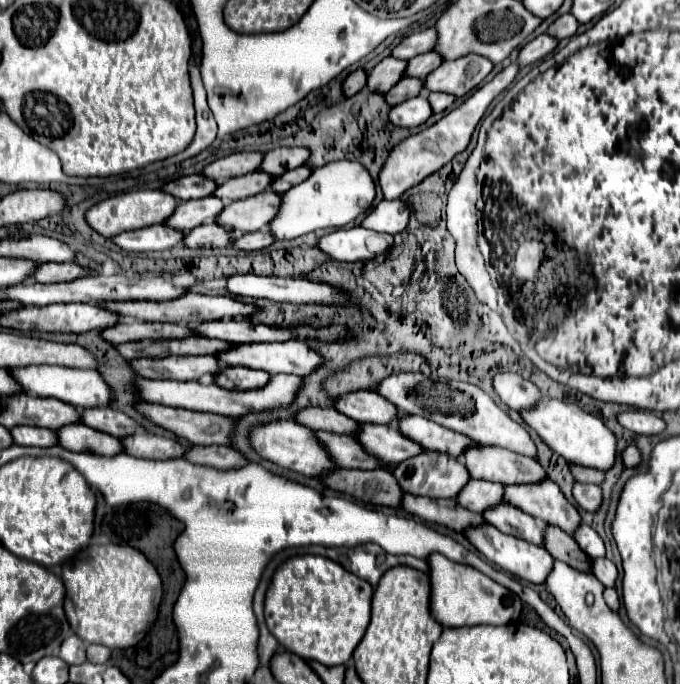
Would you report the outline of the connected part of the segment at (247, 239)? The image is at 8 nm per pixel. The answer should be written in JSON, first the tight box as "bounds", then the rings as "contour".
{"bounds":[231,229,275,251],"contour":[[[261,229],[261,231],[255,231],[255,233],[243,233],[241,237],[233,239],[231,247],[235,249],[241,249],[241,251],[257,251],[257,249],[263,249],[267,245],[271,245],[275,239],[269,235],[267,229]]]}

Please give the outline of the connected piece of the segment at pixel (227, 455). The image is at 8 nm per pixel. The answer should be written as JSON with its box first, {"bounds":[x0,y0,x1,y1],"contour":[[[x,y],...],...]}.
{"bounds":[183,445,247,469],"contour":[[[191,445],[189,451],[185,451],[183,459],[191,463],[199,463],[199,465],[209,465],[215,469],[247,465],[247,459],[241,453],[237,453],[231,447],[223,447],[223,445],[207,445],[207,447]]]}

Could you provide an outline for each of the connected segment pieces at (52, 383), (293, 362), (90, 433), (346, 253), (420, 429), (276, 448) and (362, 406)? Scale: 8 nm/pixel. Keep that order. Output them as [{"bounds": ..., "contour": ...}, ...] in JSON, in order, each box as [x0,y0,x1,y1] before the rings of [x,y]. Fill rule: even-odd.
[{"bounds":[9,367,111,409],"contour":[[[15,367],[15,371],[9,371],[9,375],[13,375],[25,393],[33,393],[37,397],[53,397],[79,409],[107,405],[111,399],[111,391],[97,371],[75,371],[73,367]]]},{"bounds":[215,341,323,375],"contour":[[[287,341],[287,343],[243,343],[231,345],[231,351],[219,351],[215,355],[219,359],[219,367],[251,367],[261,369],[271,375],[275,373],[291,373],[291,375],[309,375],[323,359],[311,351],[303,341]]]},{"bounds":[57,423,123,455],"contour":[[[71,423],[69,427],[61,427],[57,433],[59,445],[67,451],[87,451],[97,455],[115,455],[123,451],[121,441],[117,437],[85,427],[83,423]]]},{"bounds":[317,227,393,261],"contour":[[[363,227],[337,229],[323,235],[317,247],[335,261],[365,261],[373,259],[393,245],[393,237],[387,233],[375,233]]]},{"bounds":[397,415,471,457],"contour":[[[401,415],[397,419],[397,427],[403,435],[407,435],[411,441],[419,443],[423,449],[429,451],[441,451],[451,457],[461,457],[467,447],[471,447],[471,439],[455,433],[451,429],[445,429],[437,425],[435,421],[429,421],[425,417],[417,415]]]},{"bounds":[249,419,335,477],"contour":[[[277,419],[277,421],[263,423],[263,425],[255,425],[249,431],[249,443],[259,457],[263,457],[279,467],[307,475],[307,477],[319,477],[323,471],[331,471],[335,467],[333,461],[329,459],[327,451],[317,443],[313,431],[309,427],[297,425],[295,421]]]},{"bounds":[333,391,397,423],"contour":[[[351,391],[335,399],[333,407],[343,411],[343,415],[355,419],[357,423],[393,423],[397,407],[387,399],[375,395],[373,391]]]}]

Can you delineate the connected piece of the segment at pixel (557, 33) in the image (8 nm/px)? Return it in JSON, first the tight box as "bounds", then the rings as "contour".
{"bounds":[547,13,579,41],"contour":[[[567,13],[567,15],[561,15],[559,19],[555,19],[555,21],[547,27],[547,35],[563,41],[563,39],[567,39],[567,37],[573,37],[575,31],[577,31],[577,27],[579,27],[579,23],[575,21],[575,17]]]}

